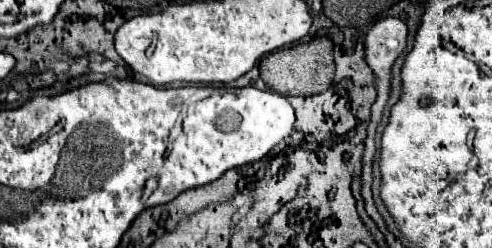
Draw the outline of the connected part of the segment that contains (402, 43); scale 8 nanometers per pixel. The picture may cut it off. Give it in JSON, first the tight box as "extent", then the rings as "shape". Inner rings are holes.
{"extent":[364,18,408,182],"shape":[[[382,18],[378,20],[372,30],[366,34],[366,62],[370,64],[370,68],[374,70],[376,78],[378,78],[378,98],[372,106],[372,120],[370,120],[370,126],[368,126],[368,138],[366,138],[366,150],[364,150],[364,162],[366,162],[366,182],[372,182],[372,160],[374,160],[374,154],[376,154],[376,126],[380,124],[382,120],[382,112],[384,112],[384,106],[388,104],[388,98],[390,98],[390,84],[392,84],[392,64],[394,60],[404,52],[406,48],[406,42],[408,42],[408,28],[402,20],[398,18]]]}

